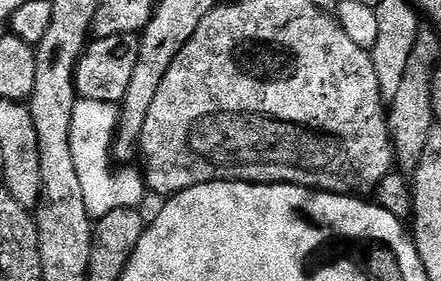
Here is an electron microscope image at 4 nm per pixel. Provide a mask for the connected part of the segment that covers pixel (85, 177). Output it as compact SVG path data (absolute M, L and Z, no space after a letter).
M79 99L73 109L73 125L70 126L70 144L72 146L73 165L76 166L77 178L85 193L85 209L92 220L113 213L113 209L126 207L138 208L145 192L145 179L134 171L131 165L124 166L123 171L114 171L112 143L118 129L120 108L114 103Z

